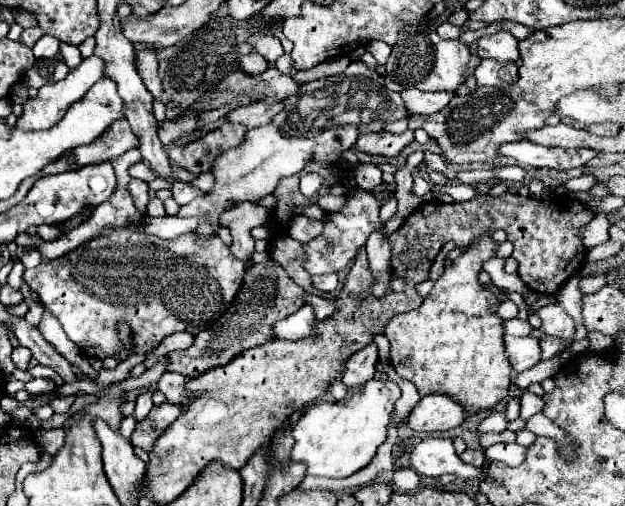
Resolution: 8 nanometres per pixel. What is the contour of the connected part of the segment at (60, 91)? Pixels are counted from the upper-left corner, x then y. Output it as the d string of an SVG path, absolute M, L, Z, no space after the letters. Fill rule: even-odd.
M90 56L90 58L84 58L80 62L80 66L72 68L68 72L68 76L60 82L54 82L54 84L46 84L38 90L38 96L34 98L28 98L24 102L24 112L22 116L18 118L18 128L24 128L24 130L42 130L42 128L50 128L54 126L56 122L62 120L62 116L66 114L66 110L78 102L102 76L104 76L104 62L98 58L98 56Z

